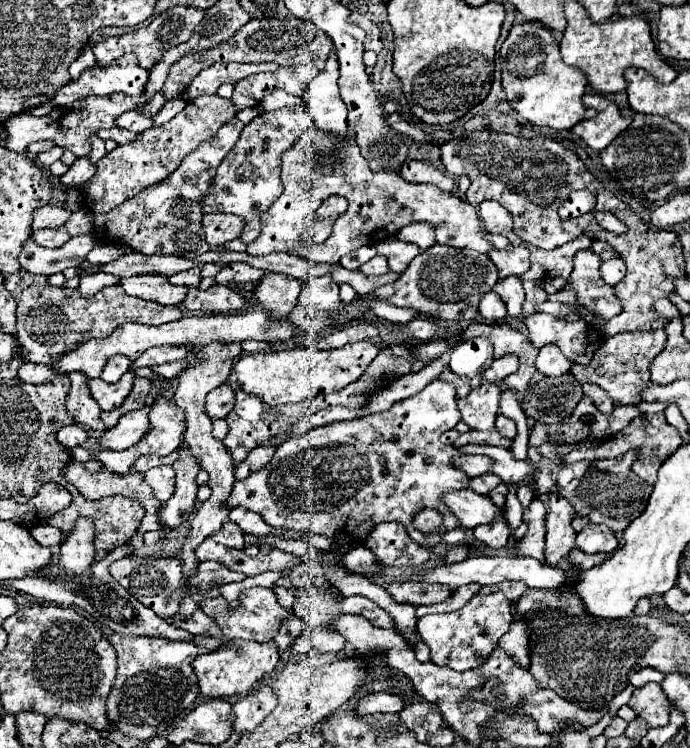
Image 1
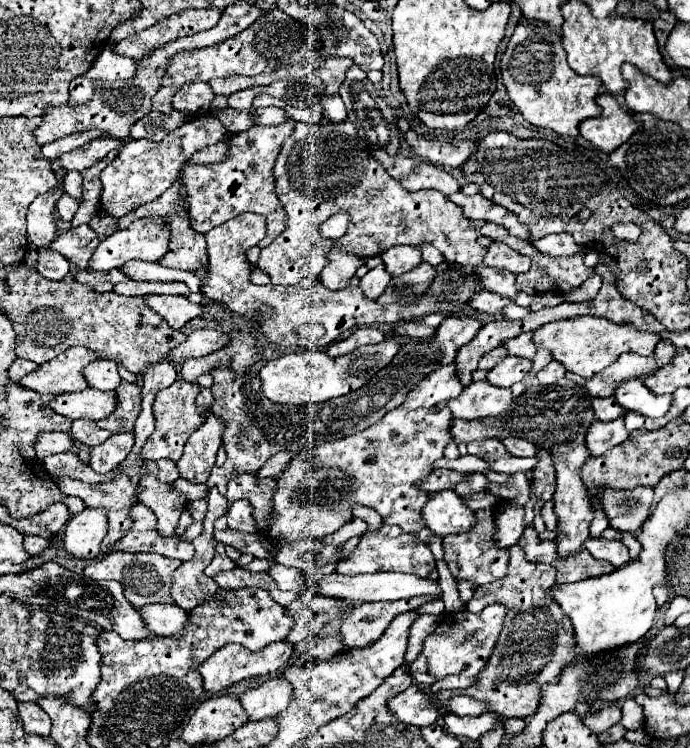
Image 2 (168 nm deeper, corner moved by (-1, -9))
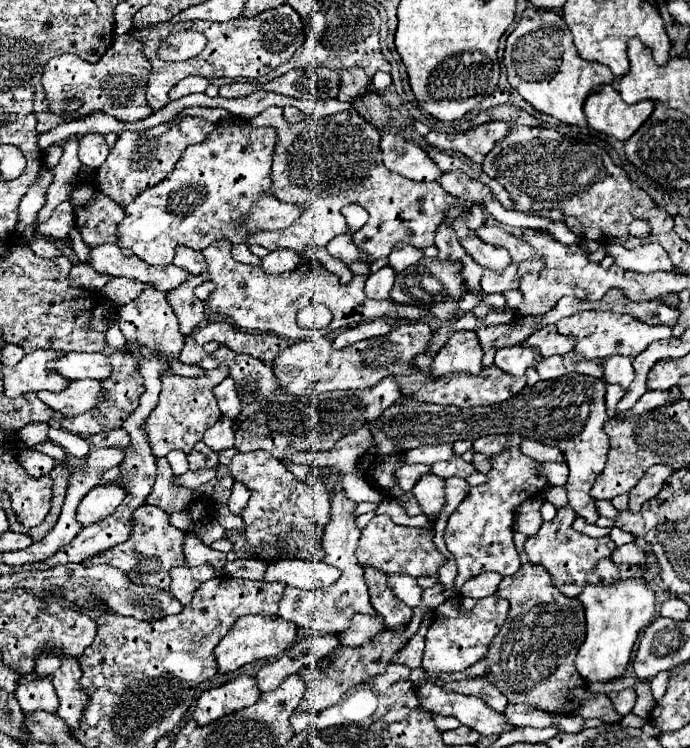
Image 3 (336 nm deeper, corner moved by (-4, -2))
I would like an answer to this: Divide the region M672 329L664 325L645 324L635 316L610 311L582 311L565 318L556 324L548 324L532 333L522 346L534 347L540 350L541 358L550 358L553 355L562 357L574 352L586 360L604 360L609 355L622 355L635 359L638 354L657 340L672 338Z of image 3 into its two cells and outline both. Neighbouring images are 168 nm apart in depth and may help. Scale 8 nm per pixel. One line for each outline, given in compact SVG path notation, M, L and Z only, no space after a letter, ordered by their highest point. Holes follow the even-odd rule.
M582 311L556 323L558 332L567 337L576 338L572 352L586 360L604 360L609 355L622 355L635 359L638 354L657 340L672 338L672 329L664 325L645 324L635 316L610 311Z
M548 324L532 333L522 346L538 348L541 358L550 358L553 355L562 357L575 349L576 338L562 335L558 332L556 324Z

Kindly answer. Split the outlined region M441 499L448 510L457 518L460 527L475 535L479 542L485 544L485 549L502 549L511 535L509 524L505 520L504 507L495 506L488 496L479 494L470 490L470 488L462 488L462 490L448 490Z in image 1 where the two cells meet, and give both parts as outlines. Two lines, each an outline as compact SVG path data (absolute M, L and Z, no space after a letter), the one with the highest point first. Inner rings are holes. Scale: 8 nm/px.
M462 488L462 490L448 490L441 499L448 510L457 518L460 527L469 533L480 524L492 522L499 514L504 513L504 507L495 506L488 496Z
M505 513L499 514L498 517L489 522L488 524L480 524L476 526L473 531L471 531L472 538L475 538L479 542L485 544L485 549L502 549L507 540L511 535L511 530L509 530L509 524L505 520Z

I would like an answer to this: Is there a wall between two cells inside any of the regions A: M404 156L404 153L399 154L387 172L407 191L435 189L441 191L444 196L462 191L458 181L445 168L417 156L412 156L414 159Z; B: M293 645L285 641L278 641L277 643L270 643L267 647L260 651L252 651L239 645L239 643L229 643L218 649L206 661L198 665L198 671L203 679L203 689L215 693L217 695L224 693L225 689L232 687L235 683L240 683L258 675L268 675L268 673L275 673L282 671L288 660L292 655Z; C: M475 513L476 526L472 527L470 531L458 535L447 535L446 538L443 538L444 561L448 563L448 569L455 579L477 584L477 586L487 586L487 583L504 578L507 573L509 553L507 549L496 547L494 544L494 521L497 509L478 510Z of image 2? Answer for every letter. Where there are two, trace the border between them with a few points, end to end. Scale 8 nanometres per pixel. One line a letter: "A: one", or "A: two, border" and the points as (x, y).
A: one
B: one
C: one

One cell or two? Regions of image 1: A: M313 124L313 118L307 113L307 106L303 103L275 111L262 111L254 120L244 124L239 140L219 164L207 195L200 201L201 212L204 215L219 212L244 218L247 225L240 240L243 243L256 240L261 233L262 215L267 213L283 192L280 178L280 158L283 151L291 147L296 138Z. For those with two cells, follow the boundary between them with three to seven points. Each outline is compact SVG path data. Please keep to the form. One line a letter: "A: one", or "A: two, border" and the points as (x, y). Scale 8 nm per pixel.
A: one

